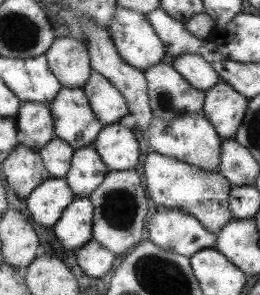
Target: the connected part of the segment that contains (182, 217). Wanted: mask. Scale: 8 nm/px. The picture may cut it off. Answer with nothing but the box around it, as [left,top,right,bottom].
[147,209,216,258]

